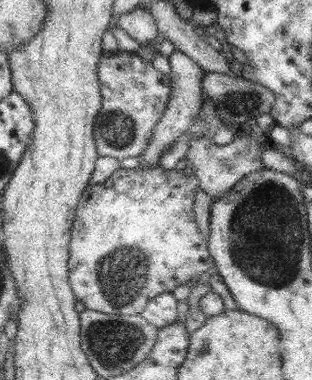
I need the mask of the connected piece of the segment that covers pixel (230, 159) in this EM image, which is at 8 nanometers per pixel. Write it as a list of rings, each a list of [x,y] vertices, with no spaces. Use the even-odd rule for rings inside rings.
[[[264,113],[256,119],[259,130],[249,136],[236,136],[231,143],[226,145],[217,145],[213,142],[212,137],[208,136],[191,136],[188,139],[188,148],[184,153],[184,159],[191,163],[191,172],[197,178],[200,187],[212,197],[212,201],[231,189],[236,181],[253,170],[263,167],[261,154],[265,147],[271,145],[267,134],[276,125],[276,121],[270,113]]]

